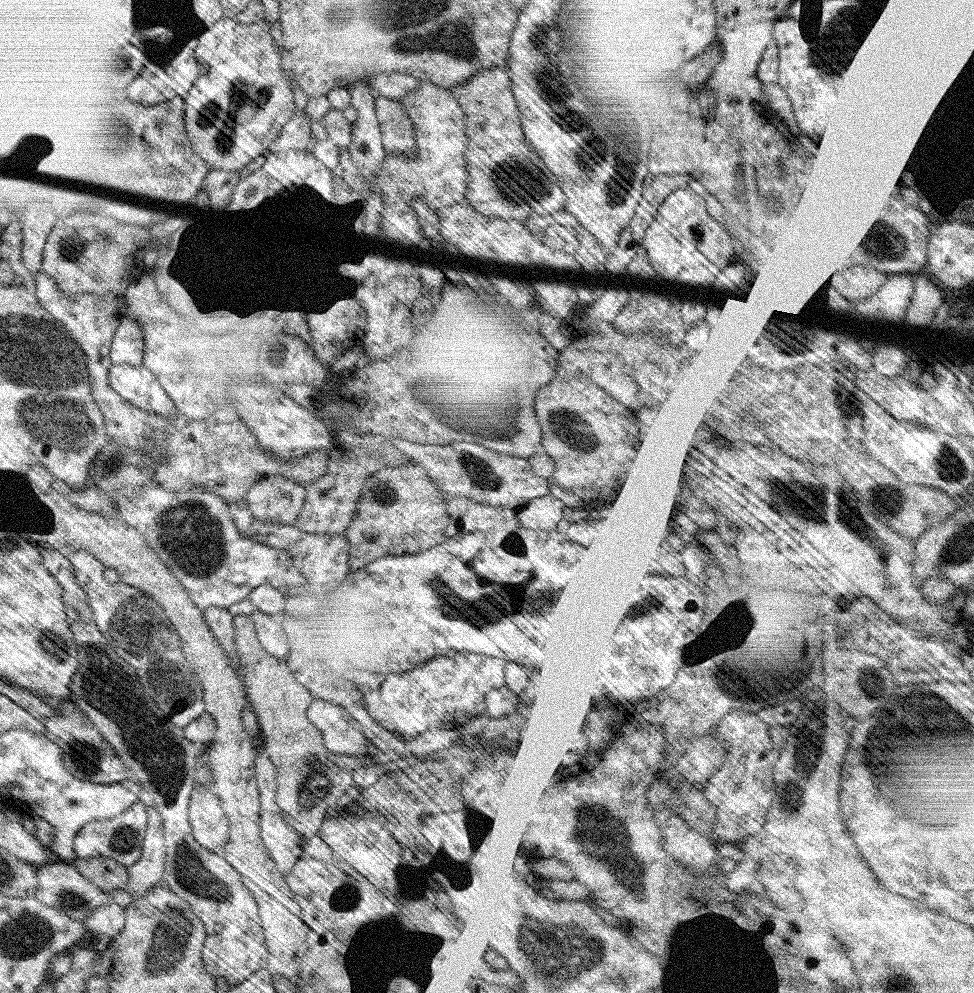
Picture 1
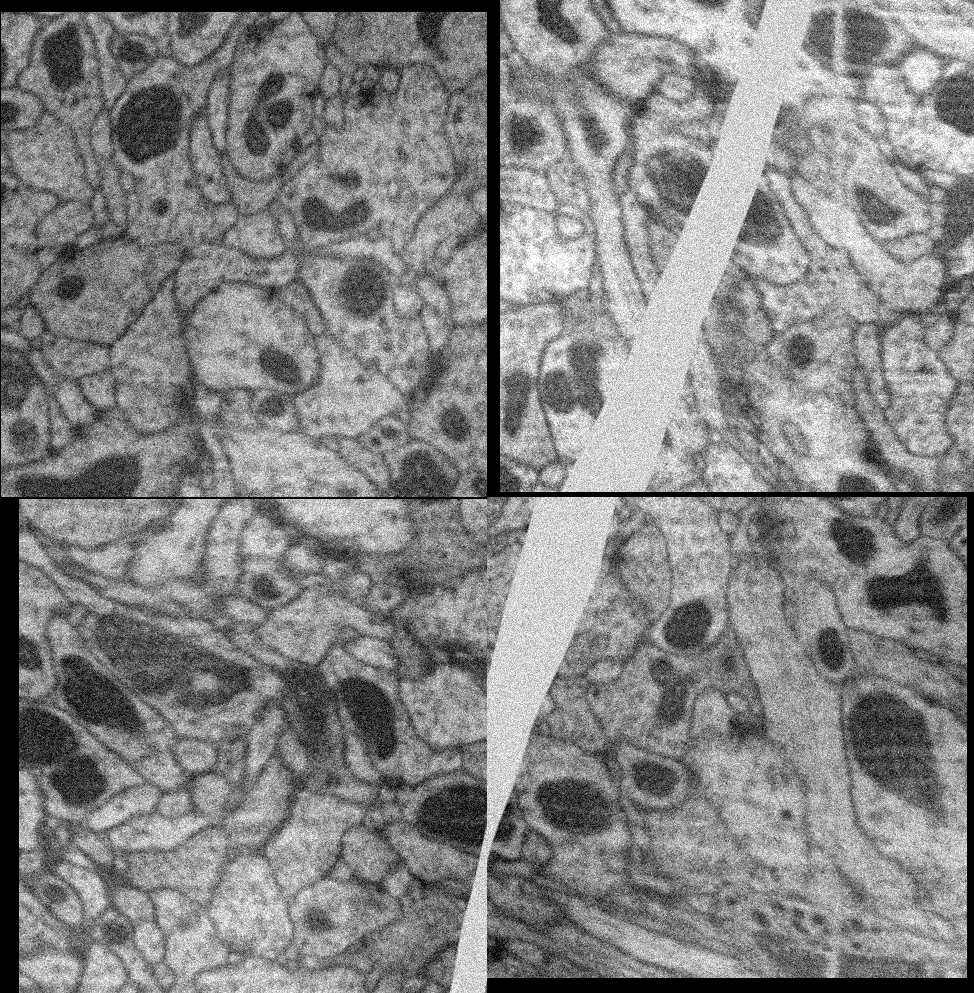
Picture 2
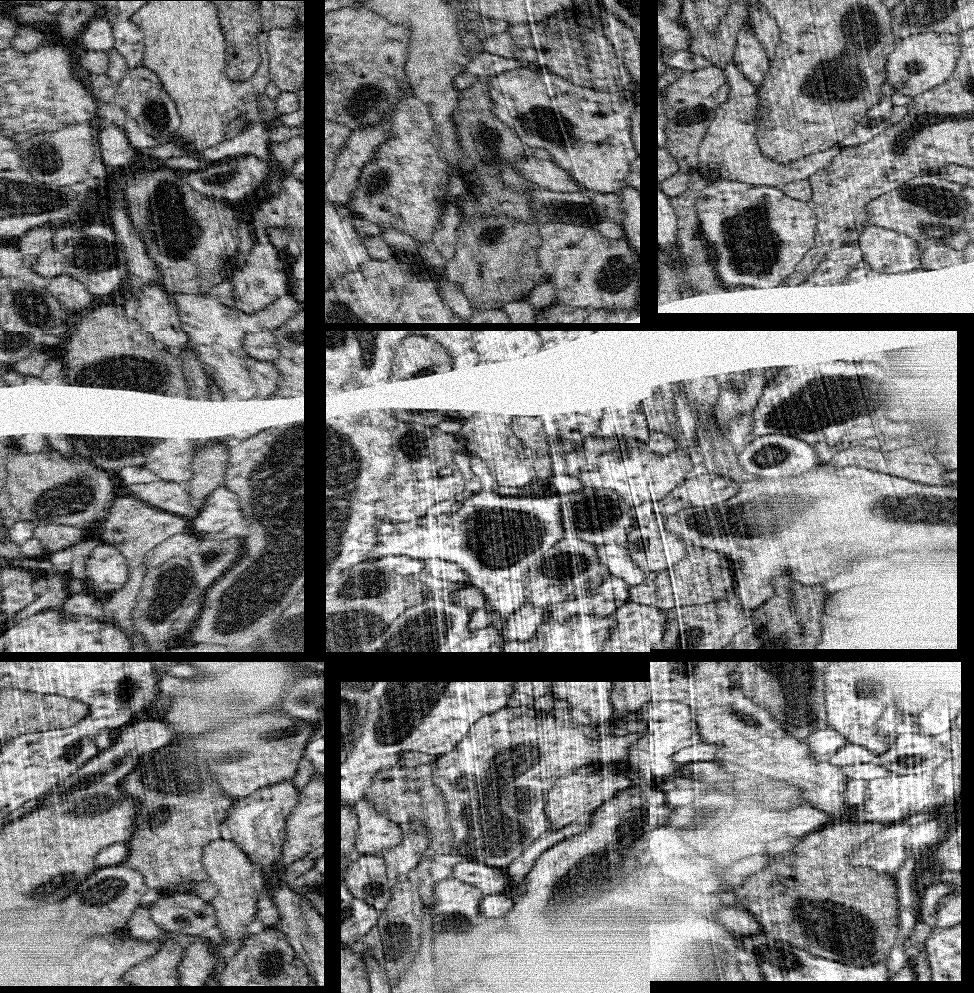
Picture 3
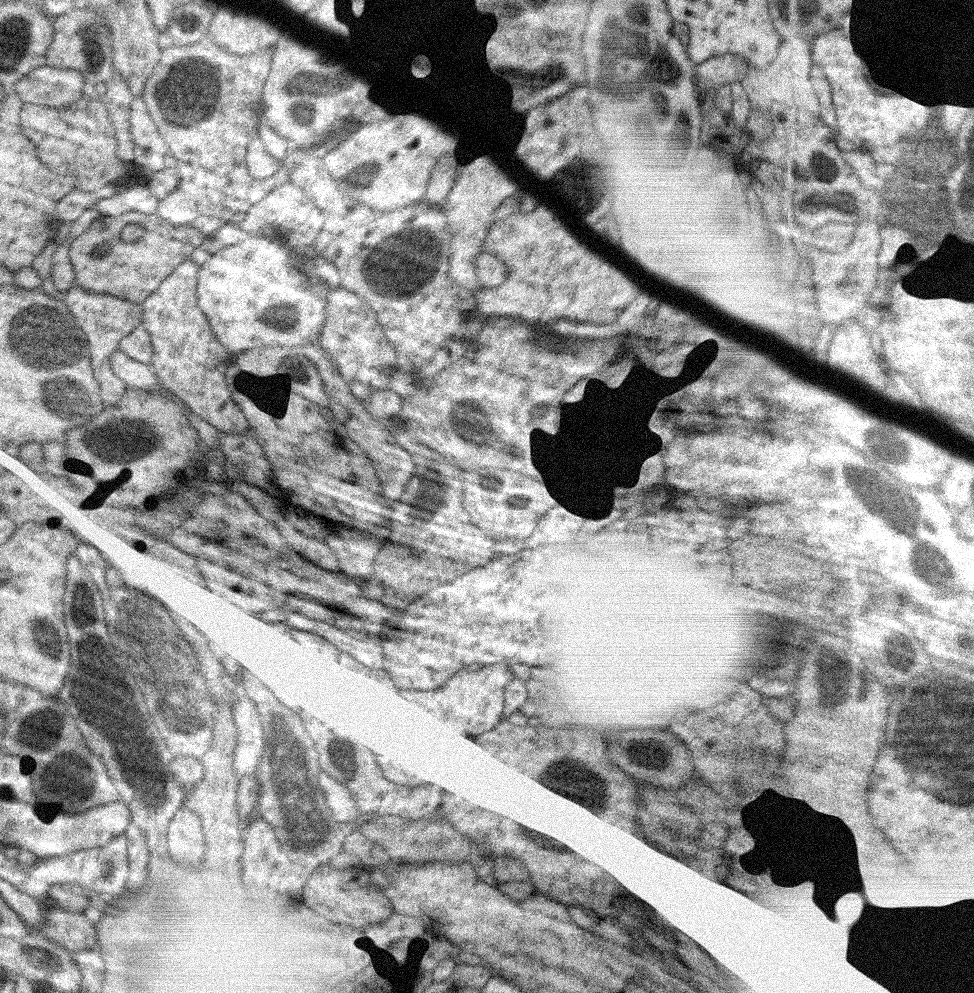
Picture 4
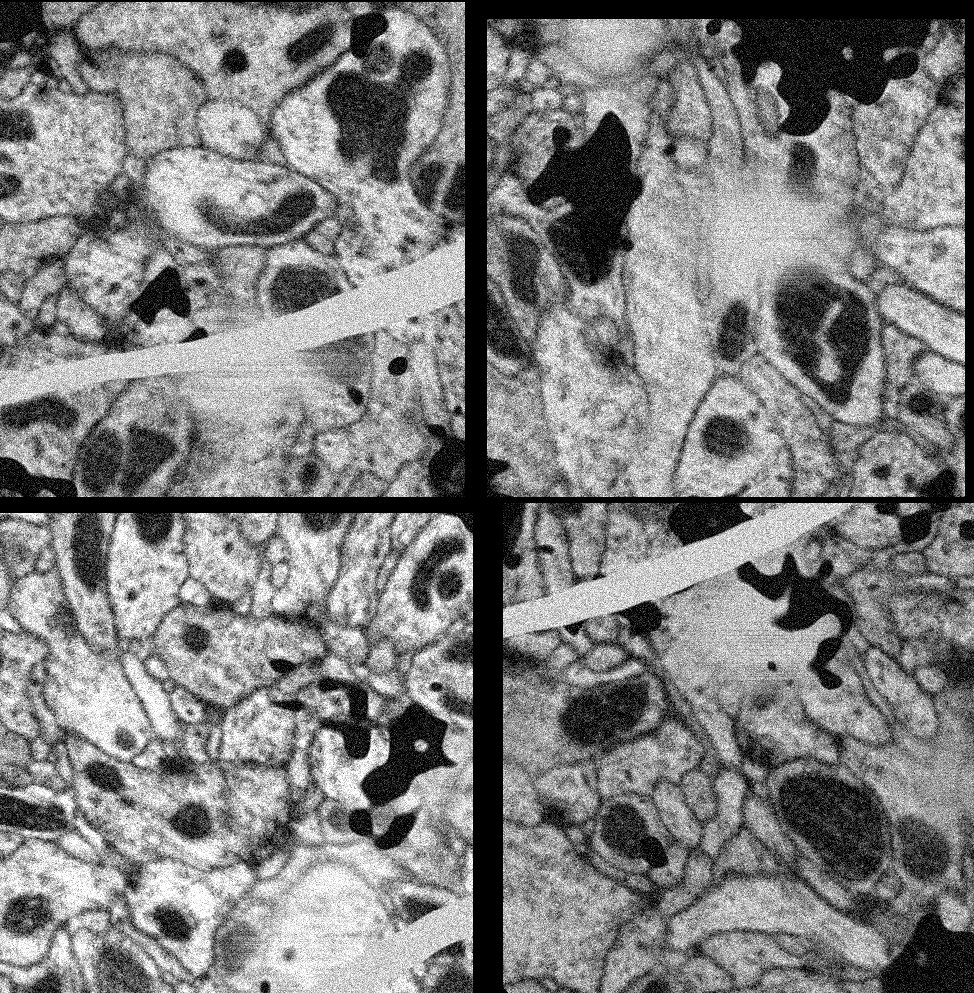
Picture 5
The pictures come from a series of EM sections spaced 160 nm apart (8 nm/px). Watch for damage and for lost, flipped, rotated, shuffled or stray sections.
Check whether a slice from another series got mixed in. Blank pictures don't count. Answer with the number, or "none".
3

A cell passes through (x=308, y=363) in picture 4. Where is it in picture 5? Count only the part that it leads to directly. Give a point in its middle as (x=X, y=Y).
(x=339, y=826)

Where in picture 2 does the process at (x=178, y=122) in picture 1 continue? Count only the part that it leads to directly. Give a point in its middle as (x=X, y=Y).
(x=152, y=118)

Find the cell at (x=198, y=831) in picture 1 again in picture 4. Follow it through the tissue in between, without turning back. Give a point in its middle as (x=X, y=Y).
(x=186, y=842)

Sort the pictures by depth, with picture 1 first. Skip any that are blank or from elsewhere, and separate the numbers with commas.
1, 4, 2, 5

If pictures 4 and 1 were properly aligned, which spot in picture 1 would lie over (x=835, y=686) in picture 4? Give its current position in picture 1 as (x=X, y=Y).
(x=814, y=709)

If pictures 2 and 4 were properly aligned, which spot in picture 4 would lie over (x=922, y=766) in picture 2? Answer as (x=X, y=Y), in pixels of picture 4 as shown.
(x=964, y=748)

